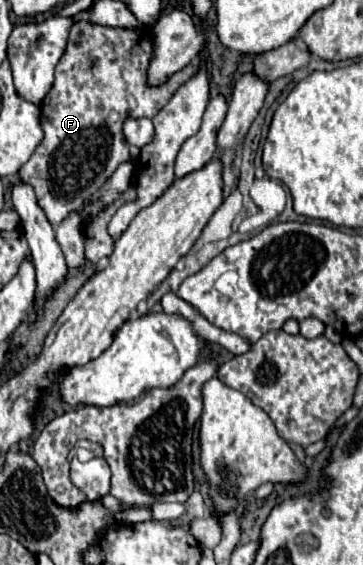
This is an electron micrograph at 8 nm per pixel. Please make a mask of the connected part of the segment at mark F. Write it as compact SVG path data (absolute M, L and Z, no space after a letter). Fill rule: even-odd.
M87 20L71 26L67 50L55 66L55 82L39 106L43 142L19 170L21 182L35 190L37 204L51 226L59 226L73 212L81 212L117 166L131 160L123 134L125 118L153 118L175 90L199 72L199 66L191 62L165 84L149 86L147 68L151 56L153 30L149 26L111 28Z

